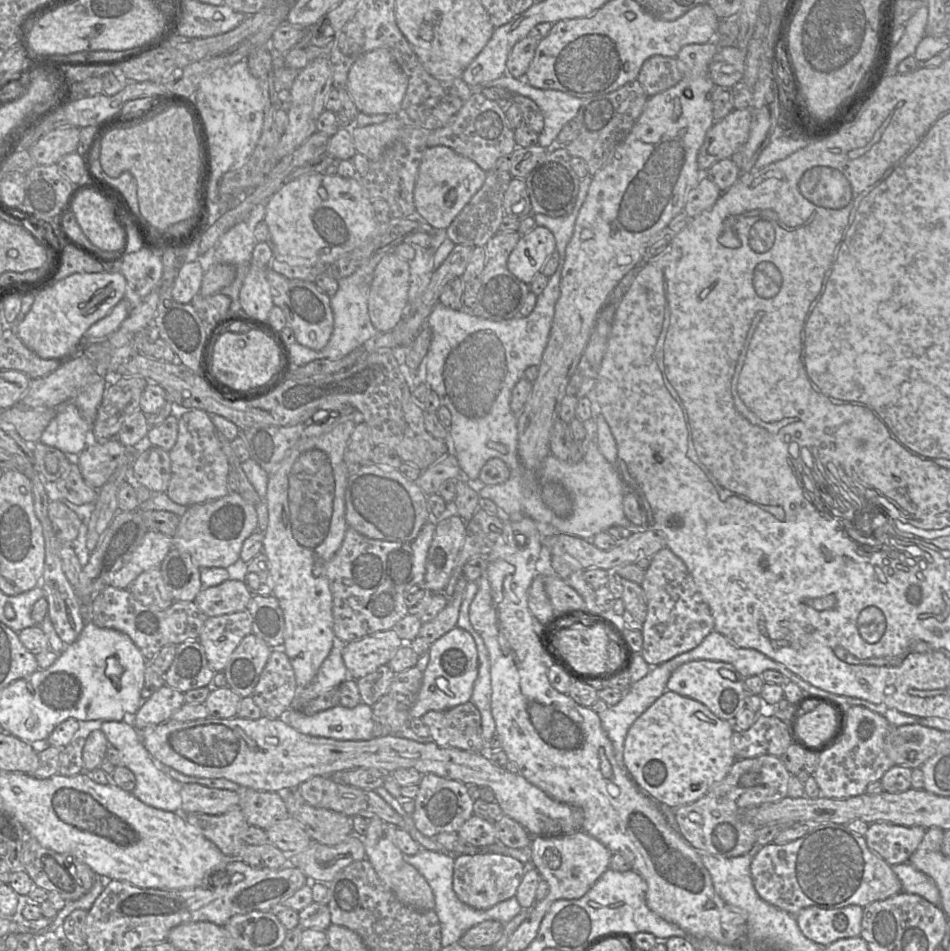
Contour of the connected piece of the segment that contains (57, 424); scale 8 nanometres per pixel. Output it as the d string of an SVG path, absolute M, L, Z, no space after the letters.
M73 401L64 402L55 409L56 415L42 433L39 442L57 448L68 456L77 457L91 440L93 424L90 424L81 416Z

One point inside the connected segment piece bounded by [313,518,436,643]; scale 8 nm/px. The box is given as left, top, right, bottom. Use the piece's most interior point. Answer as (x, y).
(368, 578)

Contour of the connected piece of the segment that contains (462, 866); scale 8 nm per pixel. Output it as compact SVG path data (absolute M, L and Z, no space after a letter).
M496 853L461 854L455 856L453 890L466 905L486 910L515 896L527 866L510 856Z

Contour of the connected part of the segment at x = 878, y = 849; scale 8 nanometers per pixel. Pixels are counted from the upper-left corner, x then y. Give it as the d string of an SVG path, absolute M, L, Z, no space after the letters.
M876 822L869 825L864 838L868 848L891 866L909 861L926 830L922 826Z

